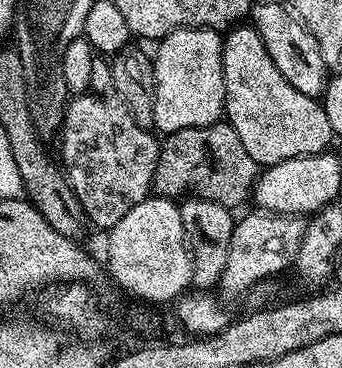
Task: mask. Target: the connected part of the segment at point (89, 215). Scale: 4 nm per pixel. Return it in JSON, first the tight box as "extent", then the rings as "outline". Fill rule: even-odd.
{"extent":[60,56,160,231],"outline":[[[105,56],[94,58],[89,89],[69,98],[62,114],[61,137],[60,165],[89,224],[109,231],[136,203],[151,196],[160,141],[132,119],[132,111],[112,83],[110,61]]]}

